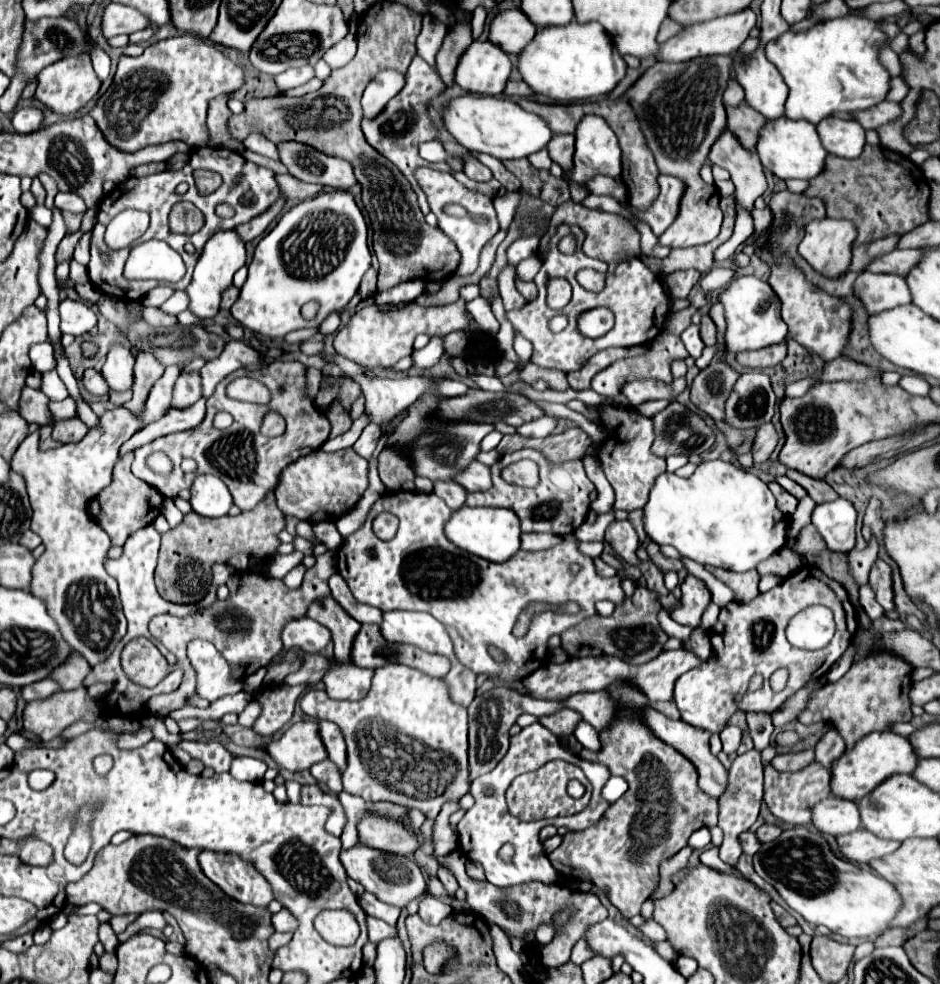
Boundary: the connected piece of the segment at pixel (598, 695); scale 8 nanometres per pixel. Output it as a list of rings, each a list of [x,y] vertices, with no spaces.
[[[581,692],[577,696],[571,696],[567,702],[567,708],[577,710],[585,722],[589,722],[599,732],[605,730],[615,714],[613,700],[609,700],[607,692]]]

